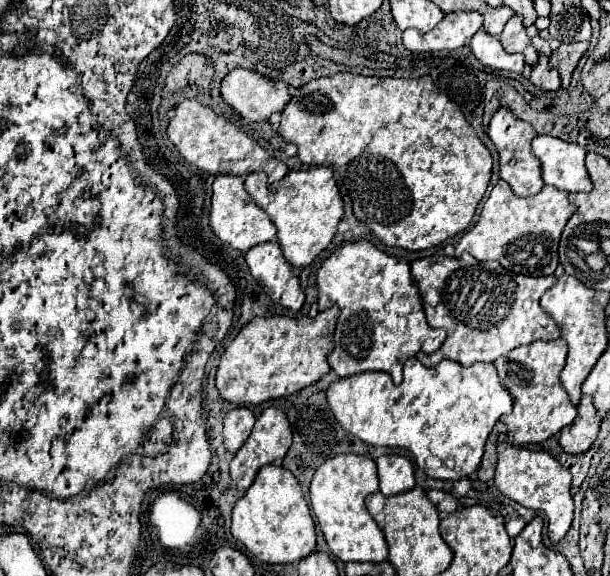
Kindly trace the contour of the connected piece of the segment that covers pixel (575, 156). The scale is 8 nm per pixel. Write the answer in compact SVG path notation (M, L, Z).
M537 136L531 146L541 160L545 184L565 192L591 192L593 184L585 168L585 148L555 136Z

